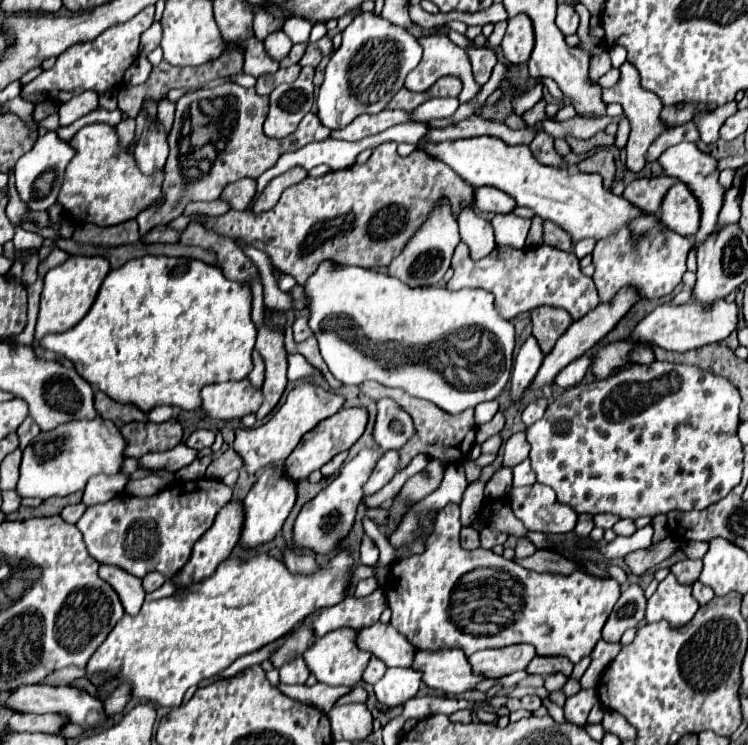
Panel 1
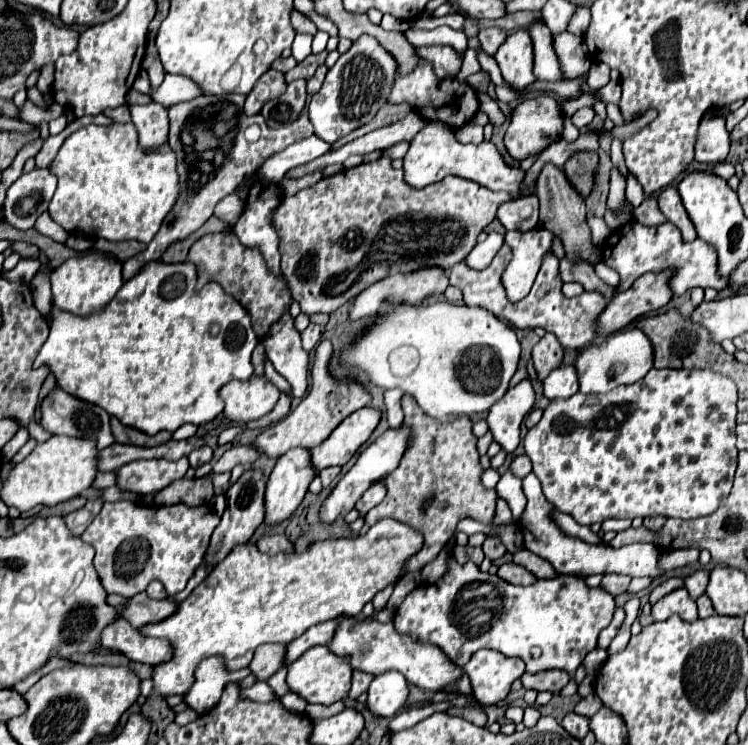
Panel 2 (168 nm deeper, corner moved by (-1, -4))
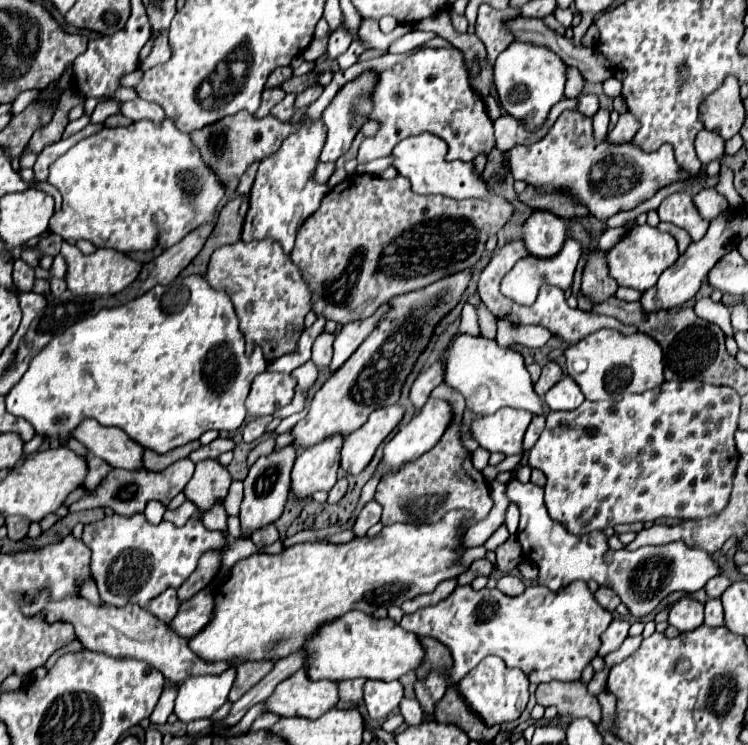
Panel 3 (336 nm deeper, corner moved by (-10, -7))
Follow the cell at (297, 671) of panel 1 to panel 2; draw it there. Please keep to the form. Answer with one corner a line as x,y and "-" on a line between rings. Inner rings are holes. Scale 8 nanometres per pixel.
282,667
278,673
274,673
270,679
268,679
268,685
274,689
274,693
278,693
278,697
286,695
290,691
288,683
286,683
286,667

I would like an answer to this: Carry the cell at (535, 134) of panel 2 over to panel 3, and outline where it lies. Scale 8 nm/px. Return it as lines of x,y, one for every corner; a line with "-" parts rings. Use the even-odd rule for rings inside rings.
565,110
549,134
531,146
515,146
509,152
509,166
513,180
523,180
539,194
563,192
575,204
589,208
589,214
597,220
607,220
621,210
631,210
637,204
653,198
661,188
683,182
691,194
707,188
715,188
719,176
707,176
703,172
683,172
669,146
661,146
657,152
643,152
637,144
611,144
607,136
603,142
593,138
593,120
581,112

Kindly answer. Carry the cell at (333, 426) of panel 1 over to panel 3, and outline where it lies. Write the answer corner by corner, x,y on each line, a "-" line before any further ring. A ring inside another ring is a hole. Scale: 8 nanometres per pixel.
385,406
375,410
359,430
345,438
341,450
341,470
347,474
361,474
375,456
379,444
397,428
403,416
403,406

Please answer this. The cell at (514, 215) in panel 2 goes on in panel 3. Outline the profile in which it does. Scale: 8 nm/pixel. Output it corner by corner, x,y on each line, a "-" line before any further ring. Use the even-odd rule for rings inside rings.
533,212
533,216
523,224
525,244
533,256
551,258
559,254
567,240
565,220
553,216
551,212

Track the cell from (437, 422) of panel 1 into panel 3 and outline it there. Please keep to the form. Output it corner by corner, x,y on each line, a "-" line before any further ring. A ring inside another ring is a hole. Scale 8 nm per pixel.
441,384
431,392
431,398
443,398
443,400
451,402
455,406
455,420
433,450
425,452
417,460
403,464
397,472
389,472
381,478
377,492
375,492
375,500
383,508
381,522
385,526
395,524
395,522
431,524
431,522
441,520
445,516
445,512
449,512
453,508
471,510
475,514
471,524
475,524
477,520
483,520
493,506
487,480
483,478
483,474
479,470
473,468
471,454
461,446
459,424
461,424
461,414
465,408
463,396
459,396
459,392
451,392
451,388
447,388
447,384

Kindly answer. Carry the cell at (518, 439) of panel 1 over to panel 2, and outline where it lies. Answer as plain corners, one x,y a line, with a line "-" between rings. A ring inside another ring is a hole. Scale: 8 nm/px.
516,455
510,463
510,471
516,475
516,477
526,477
530,471
532,471
532,463
526,455

